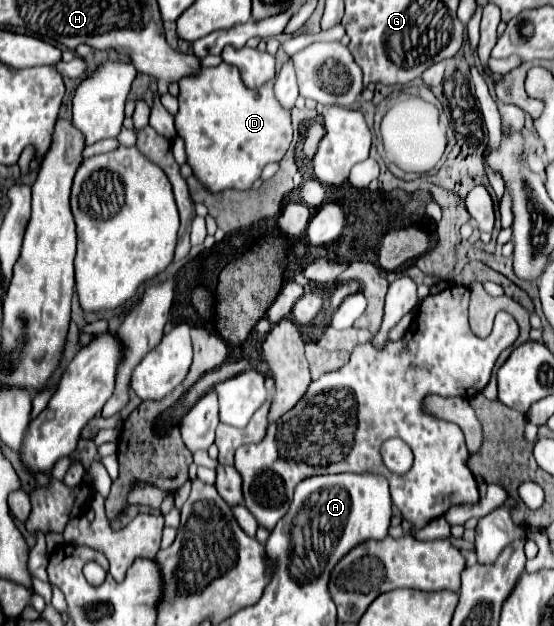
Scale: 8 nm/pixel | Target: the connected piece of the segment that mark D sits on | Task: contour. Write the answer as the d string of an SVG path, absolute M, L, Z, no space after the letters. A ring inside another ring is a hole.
M221 62L219 66L201 68L193 76L183 76L179 80L179 112L175 114L177 136L185 142L187 164L191 166L195 178L211 192L219 194L227 188L249 190L253 182L261 176L261 170L275 160L281 160L291 144L291 114L283 112L273 96L273 82L265 84L257 92L249 92L241 82L239 70L231 64Z

